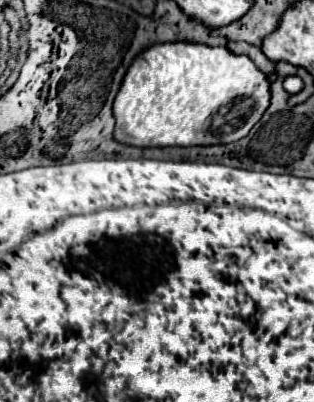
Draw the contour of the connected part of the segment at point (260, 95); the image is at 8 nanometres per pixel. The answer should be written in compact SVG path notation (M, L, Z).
M160 43L142 51L122 81L114 99L114 139L134 147L224 145L246 137L260 121L260 115L268 109L268 103L270 81L246 55L234 55L226 47L208 47L198 43Z

